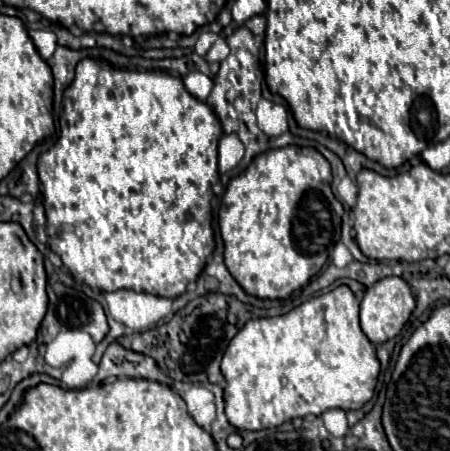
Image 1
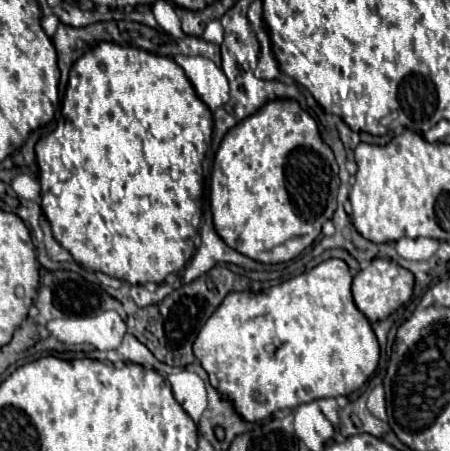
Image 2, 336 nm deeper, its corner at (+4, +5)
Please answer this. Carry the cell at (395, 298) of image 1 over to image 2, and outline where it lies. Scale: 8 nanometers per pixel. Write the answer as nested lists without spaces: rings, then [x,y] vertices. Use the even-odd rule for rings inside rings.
[[[378,257],[378,259],[372,259],[364,269],[358,271],[358,275],[352,281],[352,295],[354,295],[356,307],[370,321],[380,321],[380,319],[386,319],[390,313],[394,313],[400,305],[404,305],[410,299],[412,287],[414,287],[414,275],[408,269],[400,267],[392,259]]]

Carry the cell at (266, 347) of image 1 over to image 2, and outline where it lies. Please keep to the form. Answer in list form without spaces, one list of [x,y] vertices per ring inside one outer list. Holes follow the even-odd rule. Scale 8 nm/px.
[[[326,259],[290,281],[270,287],[266,293],[228,293],[192,345],[196,359],[208,373],[210,385],[232,399],[246,421],[268,419],[278,409],[294,409],[300,403],[350,395],[360,389],[378,366],[380,347],[368,319],[354,305],[350,283],[348,265],[342,259]],[[254,391],[262,391],[266,403],[256,403],[252,399]]]

